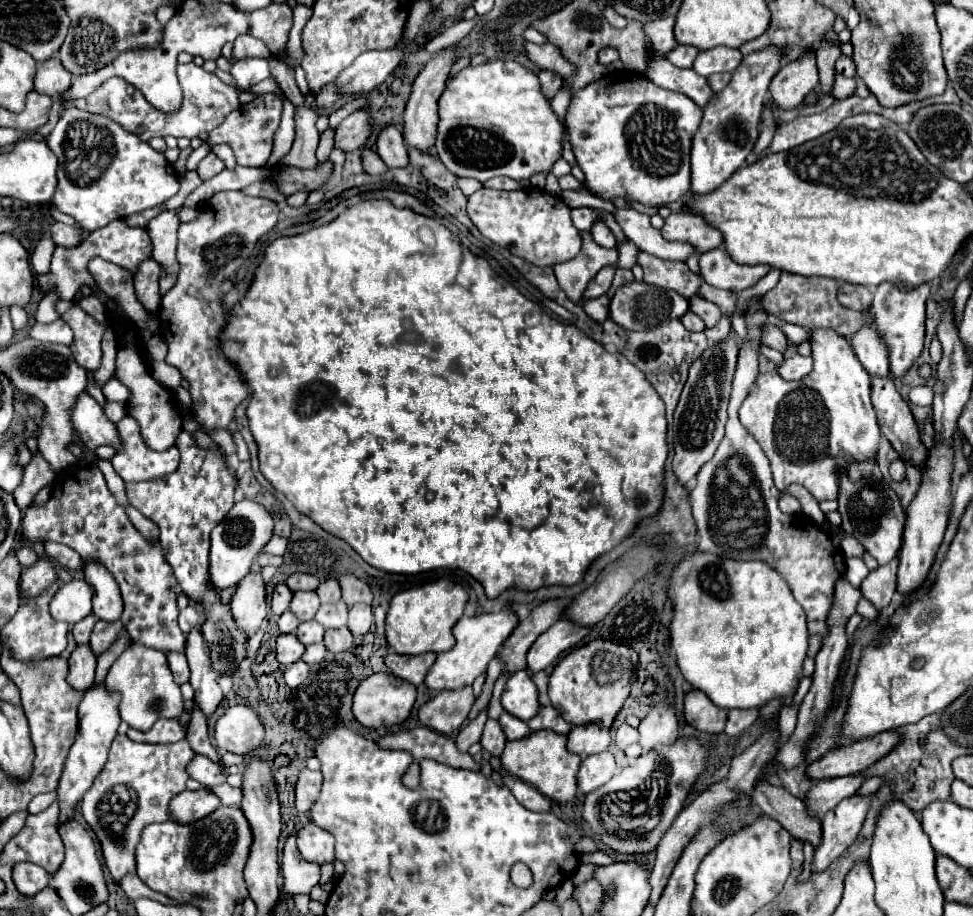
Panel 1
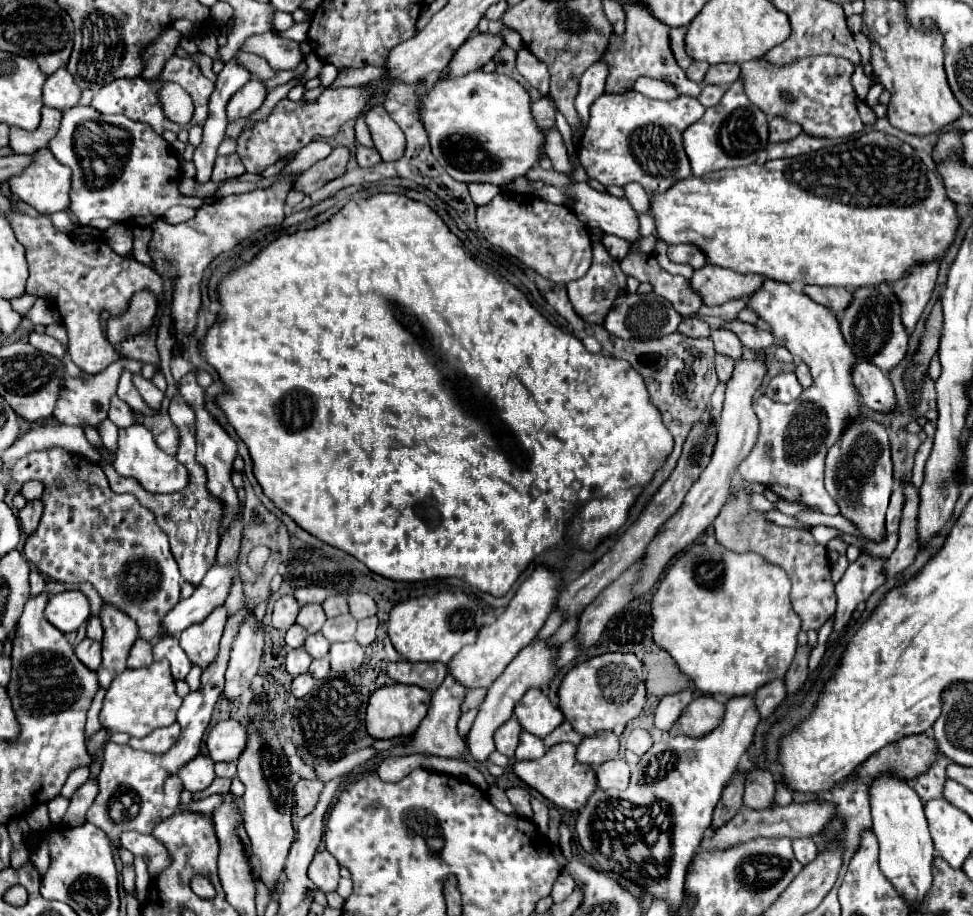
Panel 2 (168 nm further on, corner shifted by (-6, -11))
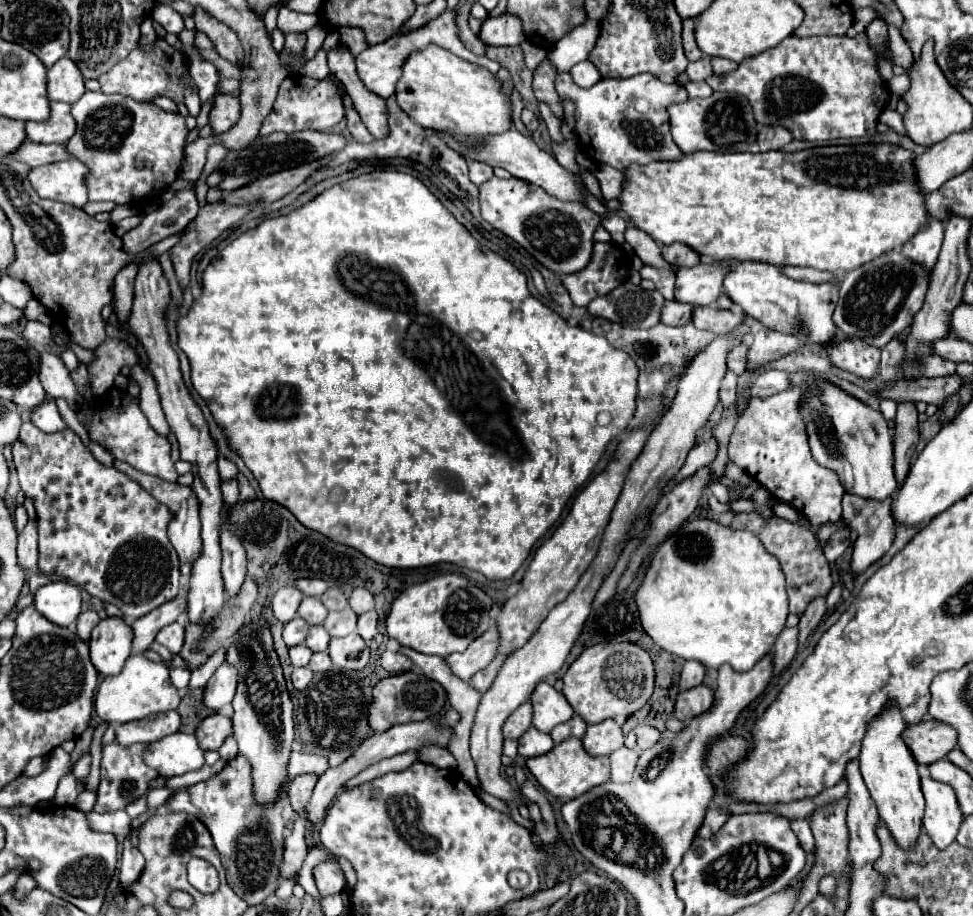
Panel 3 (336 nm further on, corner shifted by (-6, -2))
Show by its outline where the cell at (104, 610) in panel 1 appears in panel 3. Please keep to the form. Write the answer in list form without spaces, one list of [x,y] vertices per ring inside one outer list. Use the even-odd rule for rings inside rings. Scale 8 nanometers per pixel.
[[[109,616],[101,620],[91,636],[91,662],[101,676],[117,676],[131,656],[133,630],[125,618]]]

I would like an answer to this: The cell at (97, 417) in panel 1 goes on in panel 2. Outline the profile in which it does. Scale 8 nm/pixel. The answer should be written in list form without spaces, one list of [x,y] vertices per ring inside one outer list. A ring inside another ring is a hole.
[[[119,359],[119,361],[111,363],[105,371],[101,371],[97,375],[85,375],[85,373],[81,373],[81,377],[65,377],[63,383],[61,383],[61,391],[59,391],[59,399],[57,399],[53,417],[59,423],[65,423],[65,425],[85,427],[85,423],[87,423],[87,425],[91,425],[91,427],[97,429],[99,423],[107,417],[109,401],[115,395],[115,389],[117,389],[121,373],[123,371],[130,371],[132,374],[137,374],[140,373],[141,369],[142,363],[139,361]]]

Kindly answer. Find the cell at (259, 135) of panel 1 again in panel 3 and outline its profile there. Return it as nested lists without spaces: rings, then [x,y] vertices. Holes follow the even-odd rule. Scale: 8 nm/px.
[[[287,76],[281,86],[277,100],[273,104],[271,114],[265,118],[259,136],[265,138],[273,132],[301,132],[301,130],[317,130],[325,132],[339,124],[345,118],[345,104],[343,104],[343,94],[341,88],[335,80],[313,80],[313,78],[301,78],[301,76]]]

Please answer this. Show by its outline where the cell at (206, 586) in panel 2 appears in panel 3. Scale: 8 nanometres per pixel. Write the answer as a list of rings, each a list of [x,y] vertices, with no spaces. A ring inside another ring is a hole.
[[[177,596],[173,598],[173,602],[165,602],[165,606],[159,606],[157,610],[145,614],[143,618],[133,622],[133,650],[131,654],[141,654],[143,650],[147,650],[155,636],[157,630],[161,630],[161,626],[167,626],[169,622],[179,620],[179,616],[187,610],[187,598],[185,596]]]

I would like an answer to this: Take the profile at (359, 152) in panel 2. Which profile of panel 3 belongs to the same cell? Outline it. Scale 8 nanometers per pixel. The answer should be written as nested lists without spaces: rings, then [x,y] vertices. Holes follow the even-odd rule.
[[[347,108],[345,118],[347,118],[347,130],[349,130],[351,136],[353,136],[353,142],[357,142],[357,144],[369,144],[369,142],[375,140],[375,138],[369,134],[369,130],[365,128],[365,124],[361,122],[359,114],[357,114],[353,108]]]

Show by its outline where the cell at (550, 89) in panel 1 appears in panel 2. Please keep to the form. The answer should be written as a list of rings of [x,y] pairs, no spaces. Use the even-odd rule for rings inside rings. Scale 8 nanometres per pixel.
[[[541,97],[537,103],[531,105],[531,115],[539,129],[549,131],[555,125],[555,103],[549,97]]]

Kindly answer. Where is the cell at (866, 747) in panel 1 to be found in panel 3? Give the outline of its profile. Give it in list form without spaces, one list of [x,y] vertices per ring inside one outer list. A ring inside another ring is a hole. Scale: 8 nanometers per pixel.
[[[923,720],[903,730],[903,740],[911,750],[915,762],[933,764],[957,744],[957,732],[951,726],[935,720]]]

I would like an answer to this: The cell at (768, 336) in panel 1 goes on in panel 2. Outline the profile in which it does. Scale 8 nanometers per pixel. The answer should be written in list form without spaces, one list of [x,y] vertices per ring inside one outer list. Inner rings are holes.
[[[727,321],[727,323],[723,325],[723,329],[733,331],[733,333],[739,337],[739,341],[741,341],[745,347],[753,349],[753,351],[767,349],[767,347],[771,347],[771,345],[775,343],[775,337],[773,337],[769,331],[765,331],[763,327],[757,327],[747,322]]]

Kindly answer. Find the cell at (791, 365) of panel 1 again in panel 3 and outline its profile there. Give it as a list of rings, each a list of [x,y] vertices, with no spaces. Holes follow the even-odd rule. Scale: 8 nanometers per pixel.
[[[765,370],[765,372],[759,374],[757,384],[753,386],[751,394],[765,398],[765,396],[773,396],[773,394],[777,394],[781,390],[787,390],[787,388],[793,388],[787,372],[783,372],[783,370]]]

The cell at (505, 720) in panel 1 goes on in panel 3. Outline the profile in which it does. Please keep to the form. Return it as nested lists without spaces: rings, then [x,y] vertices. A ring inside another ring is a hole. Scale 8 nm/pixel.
[[[529,728],[521,738],[519,738],[519,754],[523,758],[533,758],[533,756],[541,756],[547,754],[553,748],[553,740],[549,734],[541,734],[541,730],[537,728]]]

